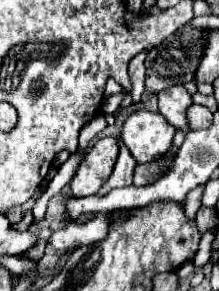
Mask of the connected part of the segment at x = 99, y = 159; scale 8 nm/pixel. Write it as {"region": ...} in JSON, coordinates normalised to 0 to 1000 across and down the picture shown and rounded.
{"region":[[[534,474],[443,481],[443,495],[370,550],[370,564],[324,619],[324,667],[333,674],[443,667],[452,646],[498,619],[534,529],[543,529]]]}

